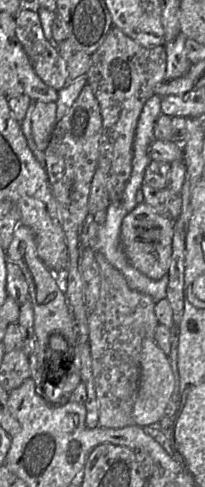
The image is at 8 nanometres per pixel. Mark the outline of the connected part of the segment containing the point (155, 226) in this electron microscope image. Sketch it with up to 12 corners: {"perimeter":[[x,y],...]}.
{"perimeter":[[139,203],[121,247],[152,280],[168,273],[173,221]]}

